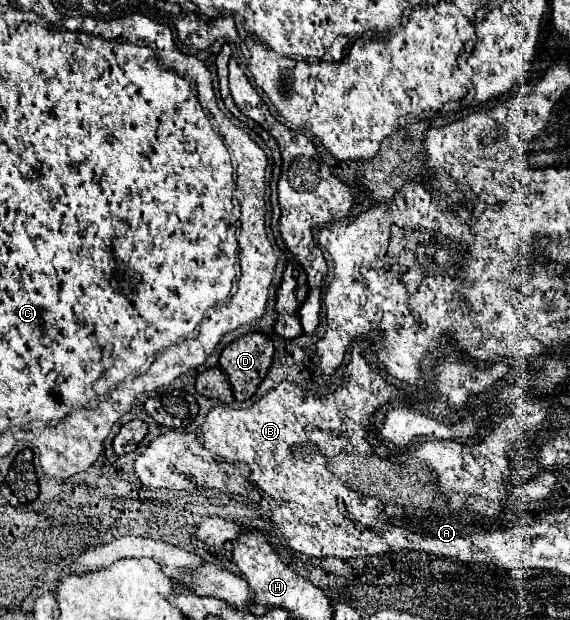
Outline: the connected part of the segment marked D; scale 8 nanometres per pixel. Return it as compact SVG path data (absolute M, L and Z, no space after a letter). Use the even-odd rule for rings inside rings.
M243 336L231 342L219 356L219 368L229 378L237 402L249 400L265 378L273 358L269 336Z

